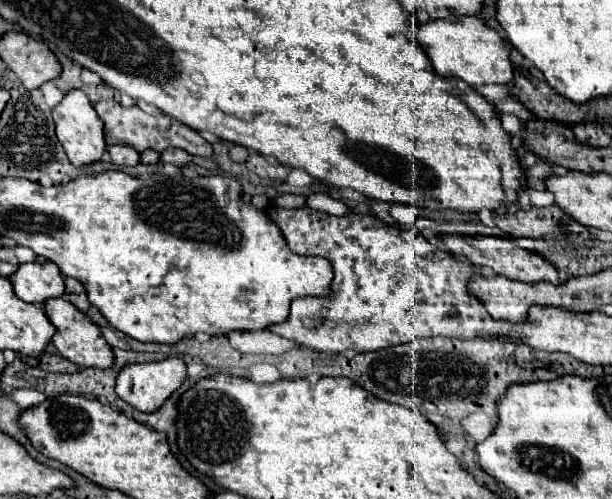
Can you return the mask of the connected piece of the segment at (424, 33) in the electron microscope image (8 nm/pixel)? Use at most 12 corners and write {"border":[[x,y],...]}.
{"border":[[478,16],[420,22],[440,76],[508,84],[506,42]]}

